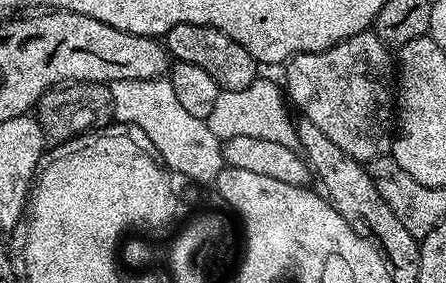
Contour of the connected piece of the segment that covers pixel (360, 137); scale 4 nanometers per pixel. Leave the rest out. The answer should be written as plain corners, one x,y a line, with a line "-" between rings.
372,32
344,38
332,48
315,54
298,54
285,63
284,90
289,101
299,106
301,117
312,120
332,144
348,152
358,162
369,164
376,158
389,155
392,150
392,54

